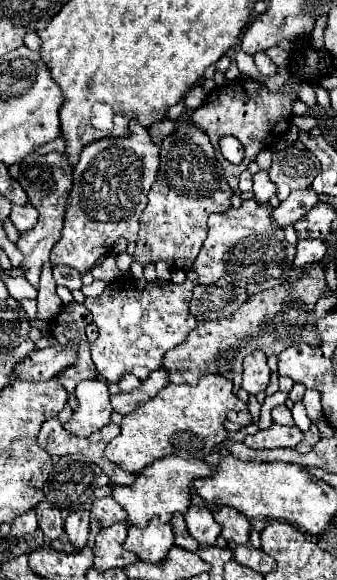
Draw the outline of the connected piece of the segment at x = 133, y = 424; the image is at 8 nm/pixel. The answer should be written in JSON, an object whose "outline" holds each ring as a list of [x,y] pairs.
{"outline":[[[207,375],[197,385],[167,385],[153,399],[123,417],[121,433],[107,443],[105,457],[127,473],[139,473],[165,455],[205,459],[227,437],[223,421],[231,409],[247,411],[247,405],[237,399],[231,381],[221,375]]]}

